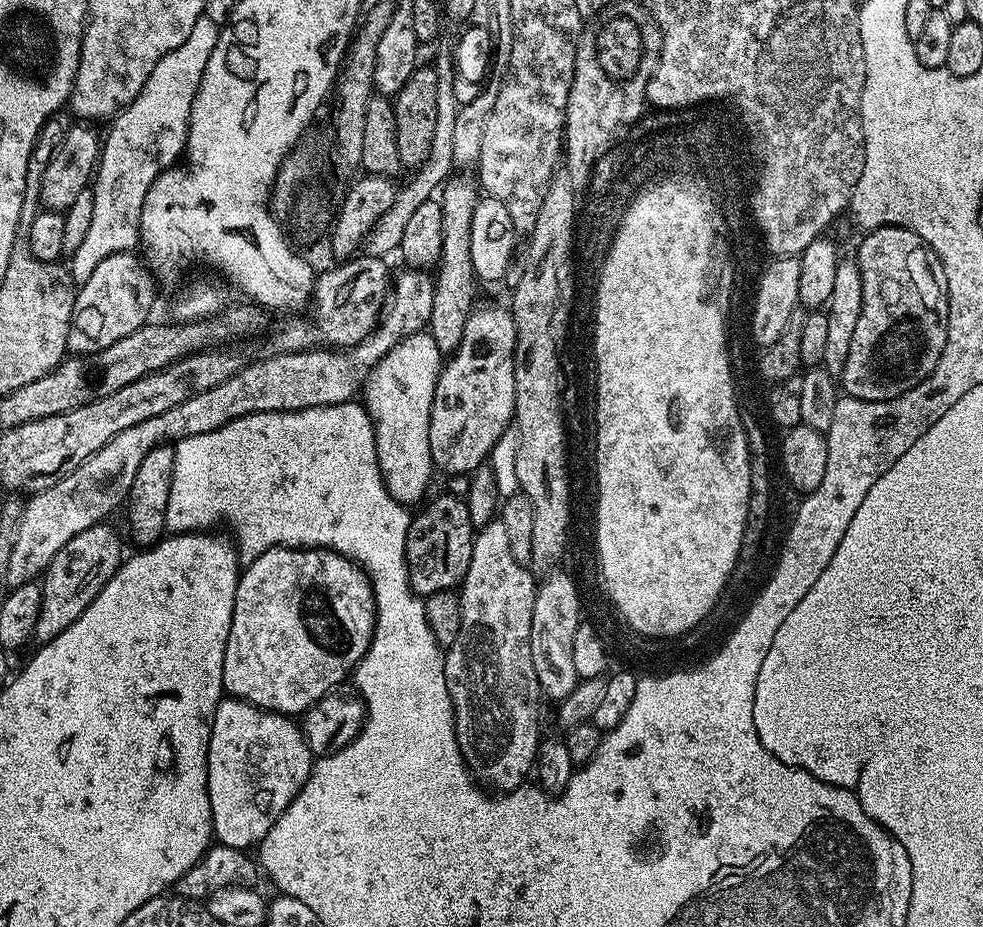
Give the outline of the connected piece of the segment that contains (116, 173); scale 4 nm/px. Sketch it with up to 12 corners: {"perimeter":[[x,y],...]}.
{"perimeter":[[200,16],[111,121],[85,284],[140,242],[148,191],[181,159],[221,25]]}

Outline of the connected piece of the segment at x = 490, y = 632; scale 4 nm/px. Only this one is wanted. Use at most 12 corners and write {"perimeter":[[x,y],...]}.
{"perimeter":[[499,518],[475,533],[444,658],[468,771],[536,762],[538,580]]}

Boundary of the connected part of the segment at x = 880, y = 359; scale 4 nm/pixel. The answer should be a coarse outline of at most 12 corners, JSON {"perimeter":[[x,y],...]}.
{"perimeter":[[898,226],[854,253],[862,314],[838,380],[920,387],[948,333],[936,251]]}

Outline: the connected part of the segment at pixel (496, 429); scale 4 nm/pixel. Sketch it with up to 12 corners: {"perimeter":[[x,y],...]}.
{"perimeter":[[481,303],[443,361],[432,463],[489,459],[516,414],[511,311]]}

